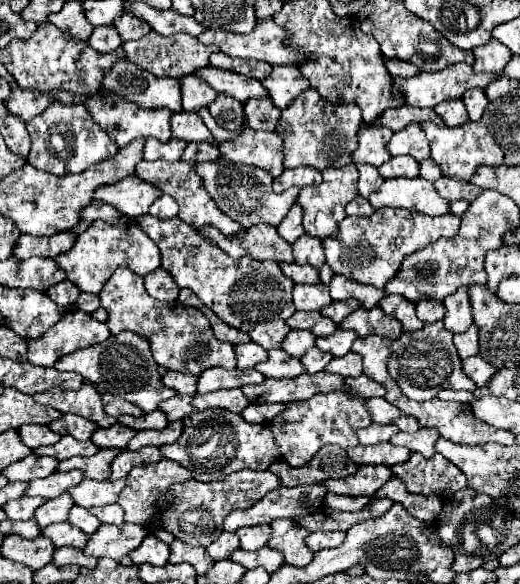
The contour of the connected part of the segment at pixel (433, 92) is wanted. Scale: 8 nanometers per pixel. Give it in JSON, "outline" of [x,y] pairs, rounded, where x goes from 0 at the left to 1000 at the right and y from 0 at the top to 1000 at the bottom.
{"outline":[[[875,108],[871,115],[856,115],[856,122],[837,125],[806,125],[787,135],[756,135],[756,146],[771,152],[783,166],[783,180],[794,183],[837,183],[848,173],[887,166],[898,152],[925,149],[933,152],[940,139],[960,128],[913,125],[898,108]]]}

